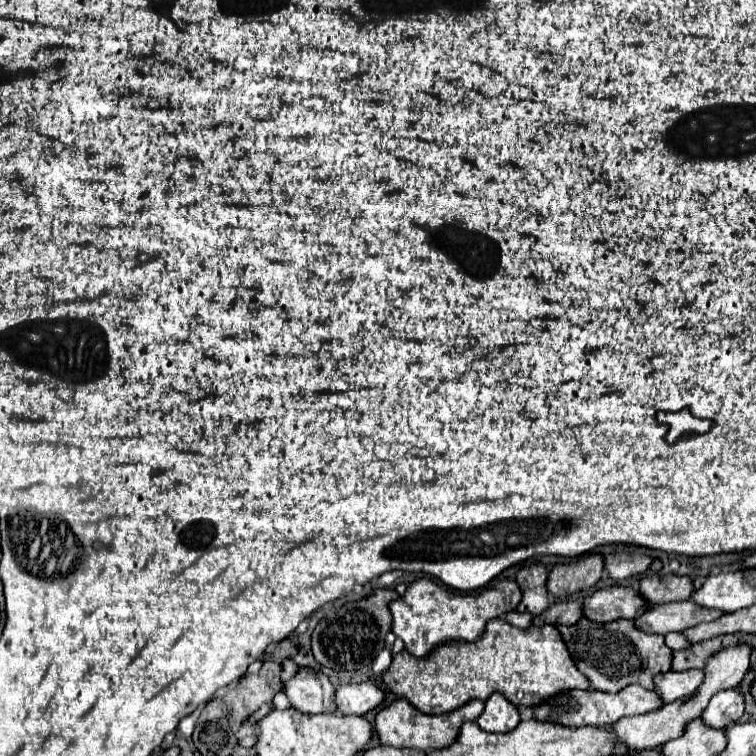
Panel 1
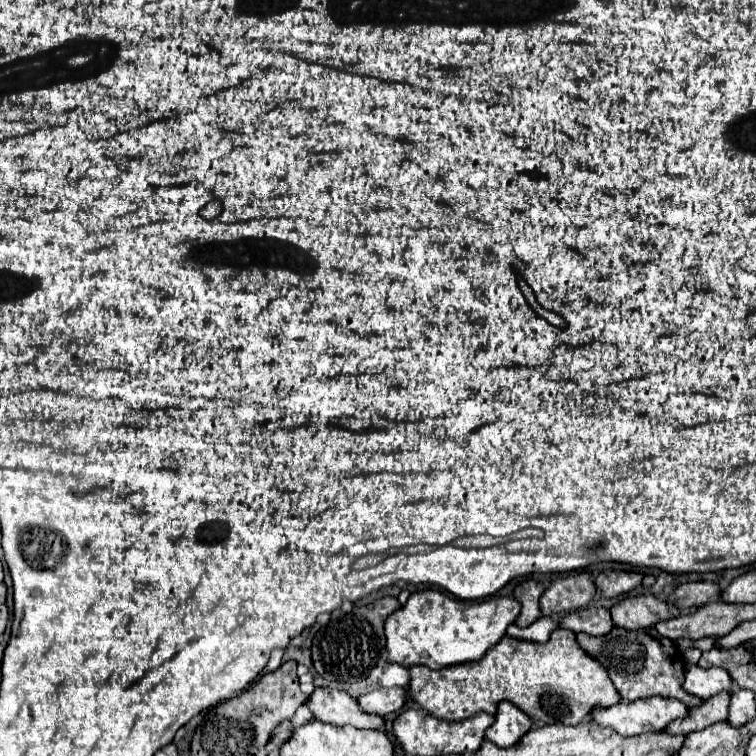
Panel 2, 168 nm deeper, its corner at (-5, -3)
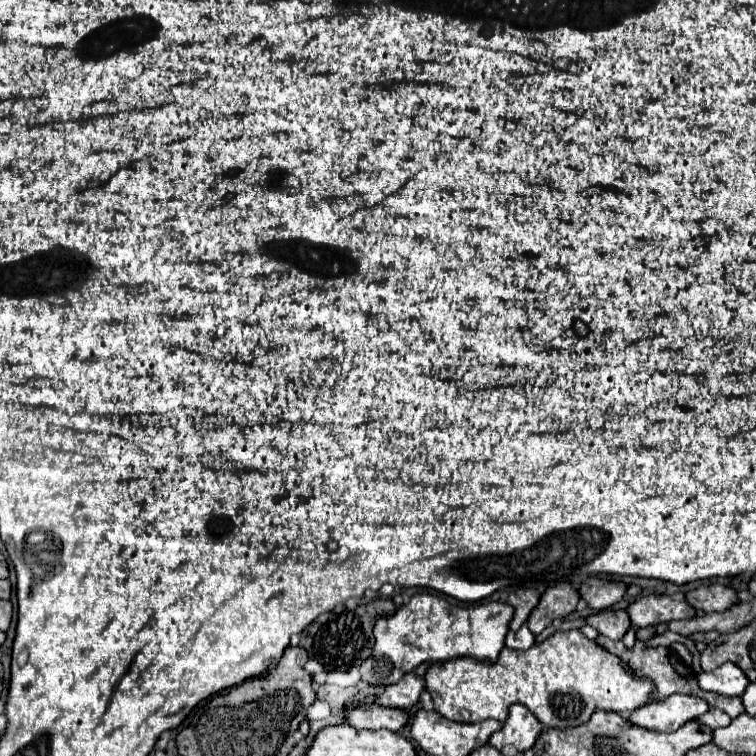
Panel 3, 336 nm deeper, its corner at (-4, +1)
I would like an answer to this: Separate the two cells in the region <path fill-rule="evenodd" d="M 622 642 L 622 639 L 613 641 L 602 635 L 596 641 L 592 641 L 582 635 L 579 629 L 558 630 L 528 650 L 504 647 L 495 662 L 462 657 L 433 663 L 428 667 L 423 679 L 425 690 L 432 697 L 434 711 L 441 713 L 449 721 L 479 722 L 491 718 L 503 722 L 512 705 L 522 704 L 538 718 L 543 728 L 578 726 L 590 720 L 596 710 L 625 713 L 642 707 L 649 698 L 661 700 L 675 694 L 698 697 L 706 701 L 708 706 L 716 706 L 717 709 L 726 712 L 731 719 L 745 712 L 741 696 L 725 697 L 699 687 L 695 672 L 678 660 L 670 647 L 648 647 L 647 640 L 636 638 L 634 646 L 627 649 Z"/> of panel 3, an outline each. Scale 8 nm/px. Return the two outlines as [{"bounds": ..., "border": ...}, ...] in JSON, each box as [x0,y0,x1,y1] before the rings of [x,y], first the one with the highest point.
[{"bounds":[423,629,654,728],"border":[[[579,629],[558,630],[528,650],[504,647],[495,662],[462,657],[433,663],[428,667],[423,680],[425,690],[432,697],[434,711],[449,721],[479,722],[491,718],[503,722],[512,705],[522,704],[538,718],[543,728],[578,726],[590,720],[596,710],[615,713],[634,711],[648,702],[654,689],[651,679],[633,675],[621,659],[600,647],[596,641],[587,639]]]},{"bounds":[596,635,745,719],"border":[[[602,635],[596,639],[596,643],[598,643],[600,647],[603,647],[603,649],[606,649],[606,651],[609,651],[612,655],[621,659],[623,664],[627,666],[628,670],[630,670],[633,675],[651,679],[651,683],[654,685],[654,689],[651,692],[651,698],[661,700],[675,694],[698,697],[706,701],[708,706],[716,706],[717,709],[721,709],[726,712],[731,719],[734,719],[742,712],[745,712],[741,696],[725,697],[713,694],[712,692],[704,691],[701,687],[699,687],[695,672],[693,672],[692,669],[687,668],[684,663],[678,660],[678,657],[674,653],[673,649],[670,649],[670,647],[648,647],[648,645],[646,645],[647,640],[636,638],[634,646],[631,649],[627,649],[622,642],[622,639],[613,641],[612,639]]]}]

